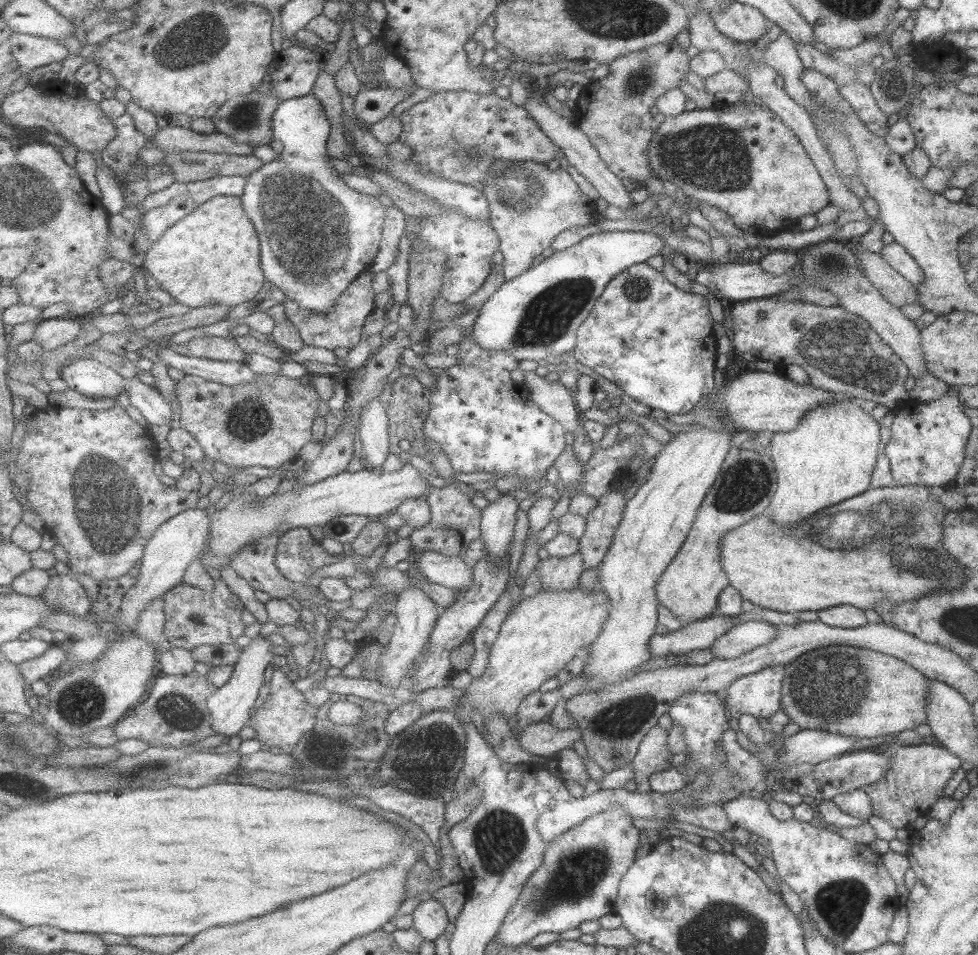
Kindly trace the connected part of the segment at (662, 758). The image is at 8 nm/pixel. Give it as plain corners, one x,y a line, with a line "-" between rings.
653,725
641,739
630,767
636,790
642,793
651,792
648,776
651,773
665,770
669,766
672,754
667,746
668,730

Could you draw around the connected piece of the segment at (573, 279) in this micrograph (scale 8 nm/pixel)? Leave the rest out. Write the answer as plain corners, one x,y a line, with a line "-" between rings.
603,232
587,236
577,244
554,251
525,273
504,282
479,308
479,316
468,330
474,341
485,350
506,350
515,360
547,361
550,356
565,356
574,348
579,325
593,308
604,286
628,266
645,263
663,248
664,240
653,232

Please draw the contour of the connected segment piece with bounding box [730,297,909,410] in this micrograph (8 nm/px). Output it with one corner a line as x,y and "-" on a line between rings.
769,297
751,299
744,301
735,301
735,304
732,307
731,317
733,320
733,338
731,338
731,346
735,349
742,352
751,353
756,359
768,360
777,364
797,364
808,374
809,383
813,386
822,388
823,390
832,392
836,400
843,400
848,397
857,397
863,398
865,400
873,400
875,404
881,404
886,406
889,410
894,406
897,406
901,400
907,399
908,392
905,391
903,387
903,382
908,376
908,368
901,362
901,359
891,350
891,347
888,344
885,344
879,336
876,335
876,332
868,325
868,322
861,318
861,316
850,313
846,311
843,307
839,305
835,306
817,306
816,304
804,303
801,301
773,301

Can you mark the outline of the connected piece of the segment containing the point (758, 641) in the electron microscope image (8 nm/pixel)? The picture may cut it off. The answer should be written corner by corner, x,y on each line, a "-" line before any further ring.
749,620
733,625
720,636
708,649
713,656
728,659
738,657
744,652
775,638
777,627
767,622

